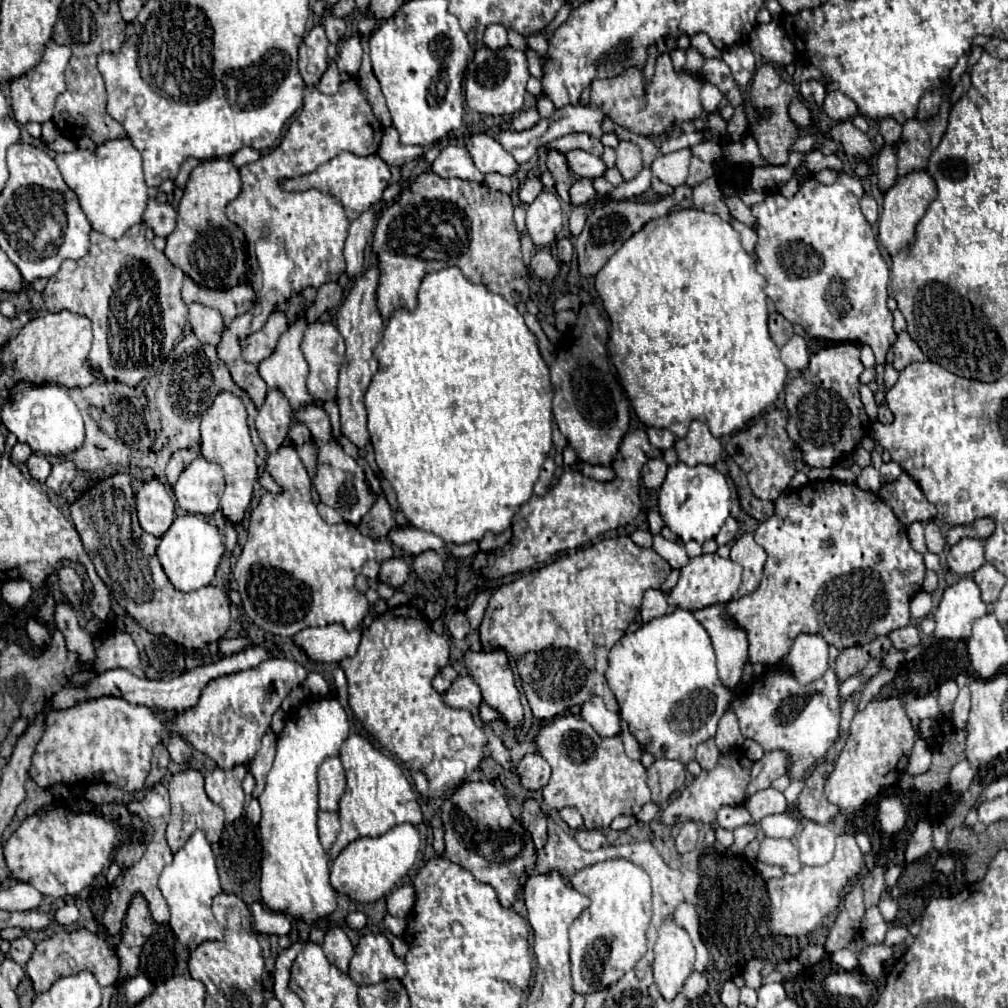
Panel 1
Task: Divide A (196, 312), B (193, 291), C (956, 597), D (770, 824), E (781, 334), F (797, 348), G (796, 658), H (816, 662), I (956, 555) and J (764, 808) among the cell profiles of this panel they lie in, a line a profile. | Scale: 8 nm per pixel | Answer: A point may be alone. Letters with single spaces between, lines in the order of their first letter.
A
B
C
D
E
F
G H
I
J

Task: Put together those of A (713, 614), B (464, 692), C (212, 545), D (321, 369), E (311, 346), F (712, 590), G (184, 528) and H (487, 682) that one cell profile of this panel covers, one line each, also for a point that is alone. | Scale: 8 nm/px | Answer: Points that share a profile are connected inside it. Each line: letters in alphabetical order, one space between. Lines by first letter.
A
B
C G
D E
F
H

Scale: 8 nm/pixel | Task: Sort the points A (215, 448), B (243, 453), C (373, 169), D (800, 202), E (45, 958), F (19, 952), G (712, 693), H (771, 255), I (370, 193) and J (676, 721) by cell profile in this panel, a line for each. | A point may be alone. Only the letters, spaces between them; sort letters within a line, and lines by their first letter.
A B
C I
D H
E
F
G J

